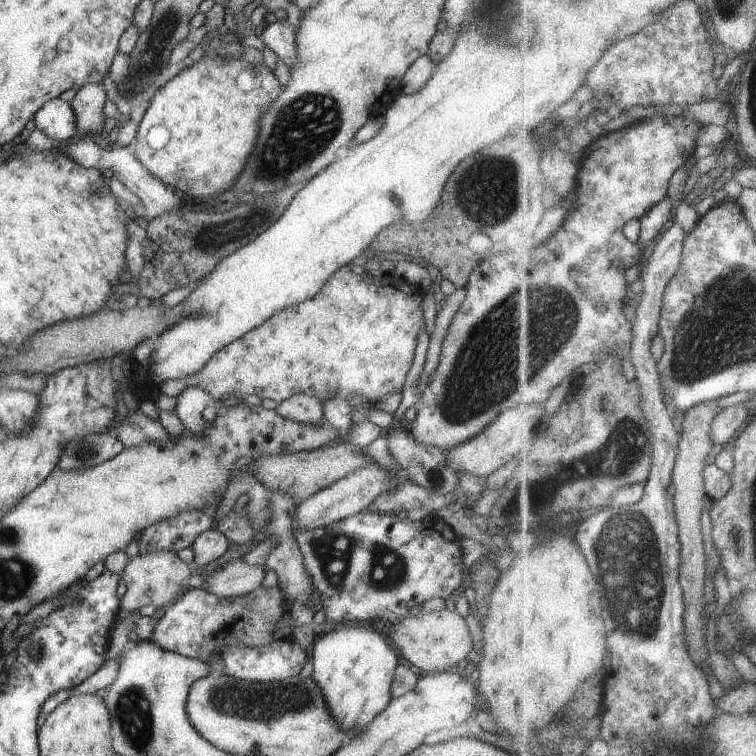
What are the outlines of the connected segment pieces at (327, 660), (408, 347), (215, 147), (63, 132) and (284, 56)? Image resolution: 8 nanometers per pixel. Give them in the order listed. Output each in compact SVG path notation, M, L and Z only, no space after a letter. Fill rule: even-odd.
M370 623L340 624L324 636L318 636L311 651L310 660L314 665L312 679L322 690L324 702L328 712L332 714L334 722L344 730L363 730L368 724L381 714L392 702L392 680L398 668L398 656L392 648L392 642L376 630L372 630Z
M345 265L326 280L312 300L304 300L276 312L262 326L218 350L200 372L164 382L160 385L161 393L178 398L186 388L200 386L214 402L222 400L223 396L237 402L254 395L271 399L277 404L298 393L316 396L322 401L345 399L350 394L358 394L360 399L368 399L369 404L373 405L387 395L402 392L413 364L420 330L425 323L422 304L424 294L404 278L392 278L388 274L356 275L350 266Z
M204 54L200 60L196 63L189 64L183 68L174 78L166 81L163 86L160 86L152 101L148 106L148 110L144 112L144 116L140 120L140 125L137 128L136 137L132 144L132 152L136 156L136 159L152 174L157 177L161 183L168 186L174 186L174 190L181 194L188 194L192 198L208 198L208 196L216 196L224 193L230 189L230 186L236 182L236 178L240 176L240 172L244 170L244 164L248 162L248 158L252 156L252 150L254 150L254 142L258 138L258 120L260 116L270 108L270 104L280 96L282 87L278 81L278 78L274 75L274 72L265 66L249 65L243 59L234 58L234 60L228 60L228 58L220 58L220 56L208 56Z
M62 98L48 100L36 114L34 114L36 130L44 132L48 138L54 140L68 140L76 132L76 116L68 102Z
M276 20L274 23L265 21L257 35L264 41L266 47L289 68L296 64L295 35L289 29L287 20Z

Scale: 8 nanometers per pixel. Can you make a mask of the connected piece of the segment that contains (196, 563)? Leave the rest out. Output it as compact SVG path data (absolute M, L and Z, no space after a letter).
M215 528L202 532L192 542L192 552L194 553L192 567L195 569L208 566L210 562L223 556L232 545L231 541Z

